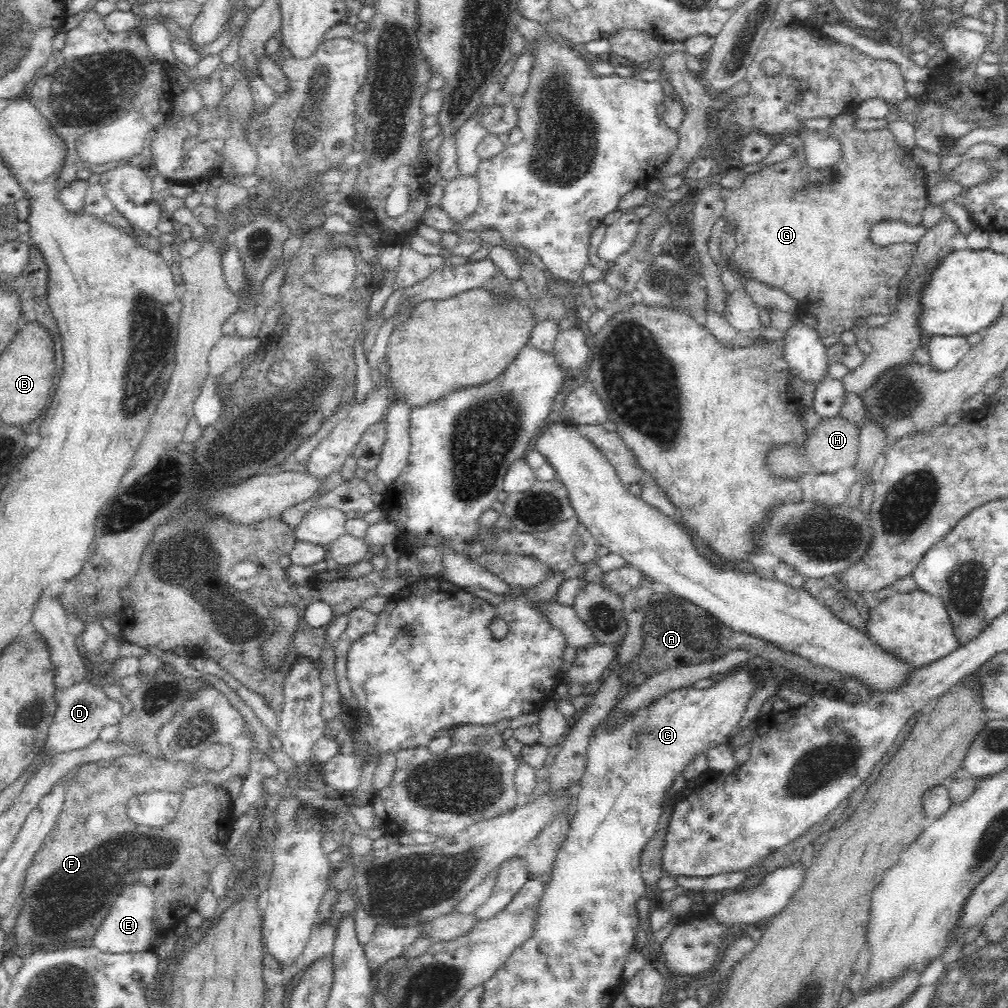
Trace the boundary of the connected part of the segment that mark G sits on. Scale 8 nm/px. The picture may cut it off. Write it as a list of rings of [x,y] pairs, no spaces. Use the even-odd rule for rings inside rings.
[[[843,113],[833,119],[830,132],[842,143],[842,156],[829,167],[811,167],[807,163],[803,137],[784,134],[782,142],[794,149],[790,158],[748,174],[740,188],[722,187],[719,190],[725,204],[723,217],[731,226],[737,244],[731,259],[733,272],[739,275],[741,282],[755,280],[778,288],[796,300],[798,305],[806,306],[808,314],[816,320],[813,329],[826,349],[842,342],[842,334],[854,330],[860,318],[888,316],[898,300],[902,278],[912,266],[917,245],[908,242],[876,244],[870,232],[874,224],[900,220],[912,226],[919,225],[928,204],[925,171],[914,161],[911,149],[898,145],[888,127],[859,130],[854,126],[855,116]]]

